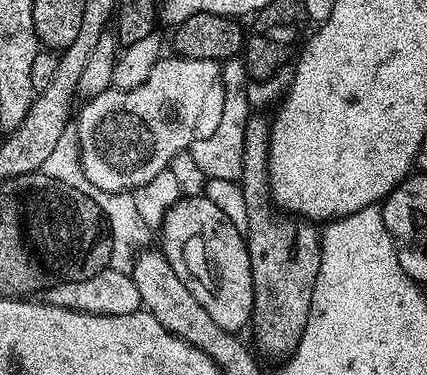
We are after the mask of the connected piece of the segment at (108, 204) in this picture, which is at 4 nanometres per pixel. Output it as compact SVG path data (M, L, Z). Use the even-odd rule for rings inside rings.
M68 125L61 134L57 145L54 146L53 153L50 154L45 166L45 174L50 179L61 180L62 183L71 187L78 187L79 190L87 192L87 196L102 209L103 214L110 226L112 236L111 241L111 265L118 271L130 272L131 264L140 249L146 248L147 243L153 235L153 228L145 223L137 210L136 202L132 192L129 191L102 191L97 187L92 187L89 180L84 179L82 167L79 166L79 133L74 126Z

